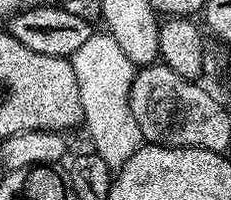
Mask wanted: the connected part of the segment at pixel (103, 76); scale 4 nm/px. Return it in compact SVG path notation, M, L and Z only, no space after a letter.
M97 31L85 39L84 46L70 57L73 75L77 75L77 89L81 96L83 108L82 124L87 125L87 133L91 136L90 148L113 171L117 171L143 146L144 139L141 127L137 127L137 119L133 119L133 111L129 107L129 95L132 80L137 72L136 66L126 53L115 42L113 36L105 31Z

